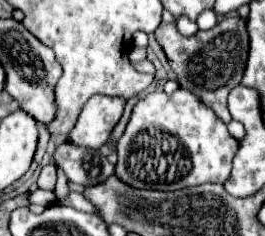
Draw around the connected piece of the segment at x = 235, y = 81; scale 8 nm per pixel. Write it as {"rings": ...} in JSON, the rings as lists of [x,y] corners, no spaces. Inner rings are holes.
{"rings":[[[225,17],[209,31],[197,31],[191,37],[183,37],[175,23],[161,23],[155,29],[155,39],[161,45],[171,69],[175,71],[179,85],[195,93],[207,107],[215,111],[225,123],[231,121],[227,109],[229,91],[241,83],[245,63],[249,57],[249,35],[247,23],[241,17]]]}

